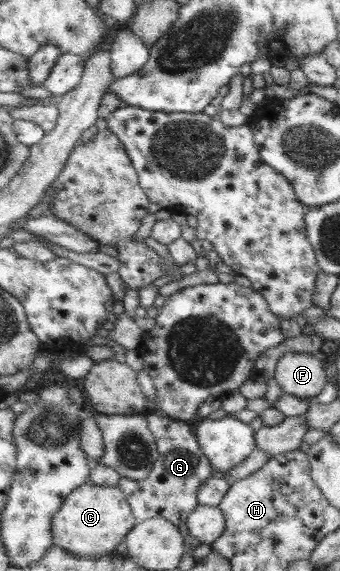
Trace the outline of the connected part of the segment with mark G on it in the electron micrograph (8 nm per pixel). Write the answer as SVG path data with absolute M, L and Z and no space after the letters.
M150 412L146 417L157 439L159 457L146 480L136 481L121 477L118 487L125 492L134 517L137 517L137 523L154 517L164 517L177 525L182 535L188 536L188 518L200 503L197 492L201 490L205 480L212 476L215 468L209 457L202 452L196 432L192 432L192 428L184 421L156 412Z

